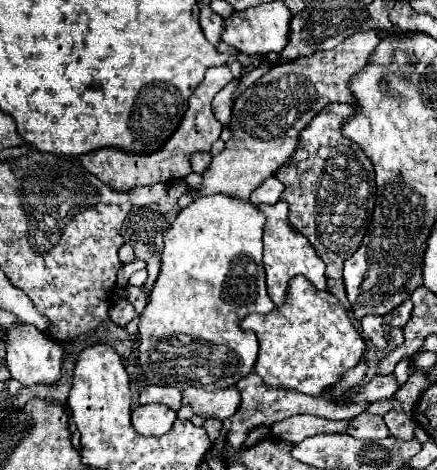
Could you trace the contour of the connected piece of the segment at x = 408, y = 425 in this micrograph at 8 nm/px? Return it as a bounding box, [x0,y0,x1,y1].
[383,411,417,441]

